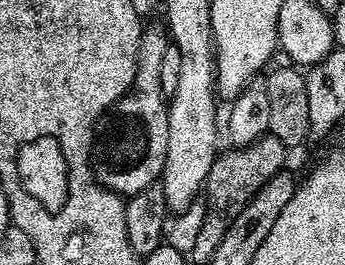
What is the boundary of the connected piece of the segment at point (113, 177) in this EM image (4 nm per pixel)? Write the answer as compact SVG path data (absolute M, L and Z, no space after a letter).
M148 28L139 44L139 62L131 92L110 110L107 138L97 145L97 160L93 168L104 189L129 198L137 191L156 184L163 176L165 155L169 147L168 94L161 87L161 58L165 55L169 37L162 28Z

